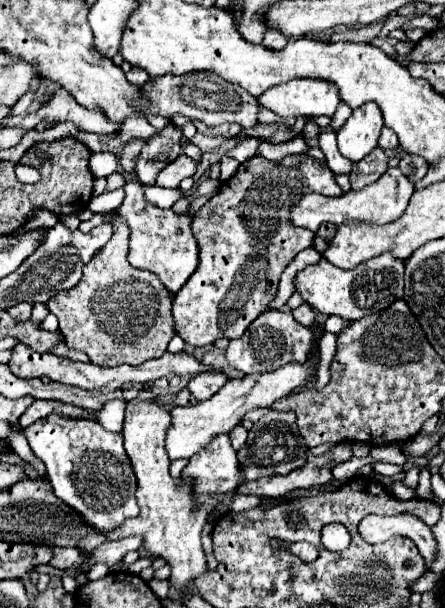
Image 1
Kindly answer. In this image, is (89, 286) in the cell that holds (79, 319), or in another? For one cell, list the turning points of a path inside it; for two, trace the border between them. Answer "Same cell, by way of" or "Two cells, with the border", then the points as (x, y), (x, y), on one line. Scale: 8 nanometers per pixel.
Same cell, by way of (81, 303)

